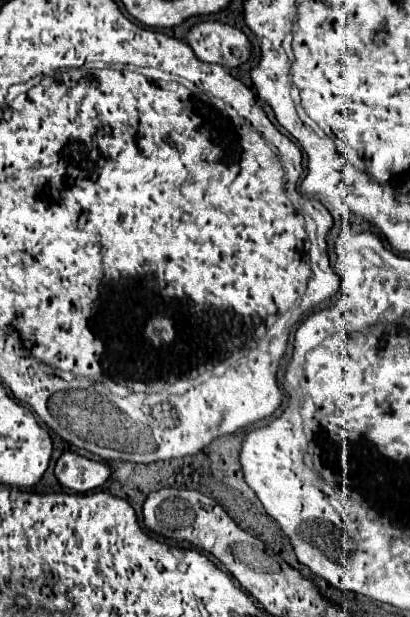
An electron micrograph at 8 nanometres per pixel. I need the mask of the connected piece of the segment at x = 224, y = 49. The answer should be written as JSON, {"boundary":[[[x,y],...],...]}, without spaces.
{"boundary":[[[201,20],[187,32],[187,42],[203,62],[235,68],[249,60],[247,36],[223,22]]]}

